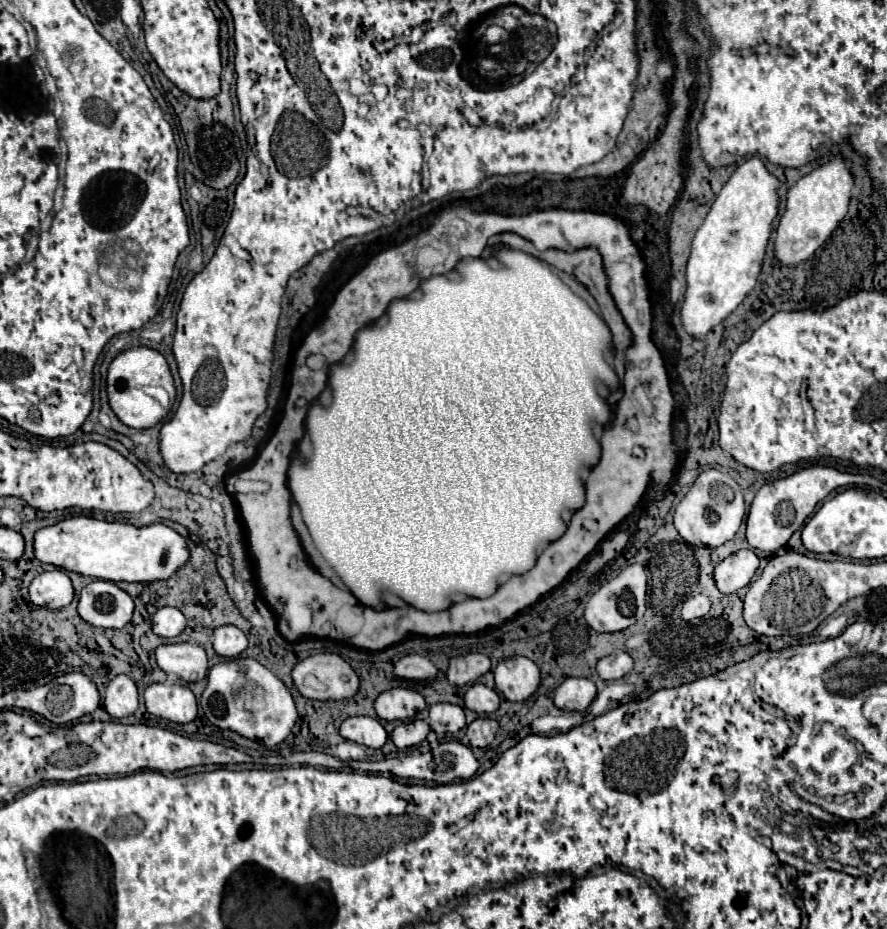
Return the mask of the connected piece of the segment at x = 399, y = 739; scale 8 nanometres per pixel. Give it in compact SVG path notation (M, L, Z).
M413 720L413 722L401 722L393 730L391 740L397 748L407 748L407 746L423 742L427 734L429 734L429 724L425 720Z

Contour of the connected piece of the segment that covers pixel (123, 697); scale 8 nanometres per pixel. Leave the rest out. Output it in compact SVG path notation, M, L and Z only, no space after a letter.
M127 674L115 676L109 682L107 690L105 690L105 702L103 702L103 706L105 706L105 710L113 718L123 718L127 714L133 714L137 710L137 706L139 706L135 682Z

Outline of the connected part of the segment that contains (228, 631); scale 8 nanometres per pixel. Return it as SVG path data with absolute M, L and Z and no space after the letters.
M219 626L213 630L213 648L219 656L237 658L247 648L247 636L237 626Z

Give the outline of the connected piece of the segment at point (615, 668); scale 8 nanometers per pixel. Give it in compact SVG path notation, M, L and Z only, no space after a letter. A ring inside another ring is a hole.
M615 652L597 662L597 674L601 680L619 680L633 670L633 660L627 652Z

